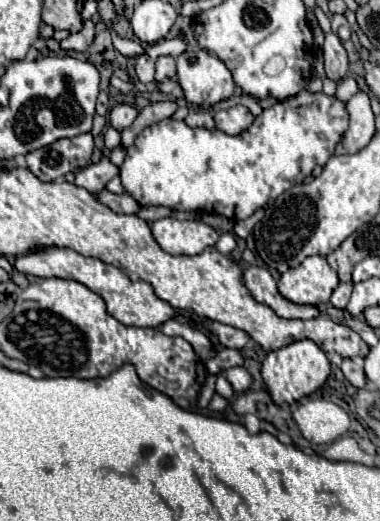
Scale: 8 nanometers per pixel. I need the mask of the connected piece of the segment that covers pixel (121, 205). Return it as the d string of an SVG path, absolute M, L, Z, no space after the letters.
M102 189L102 191L98 191L98 193L92 193L100 203L104 203L106 207L110 207L112 211L116 211L116 213L138 213L138 209L140 209L140 205L128 195L128 193L124 193L124 195L114 195L114 193L110 193L108 189Z

